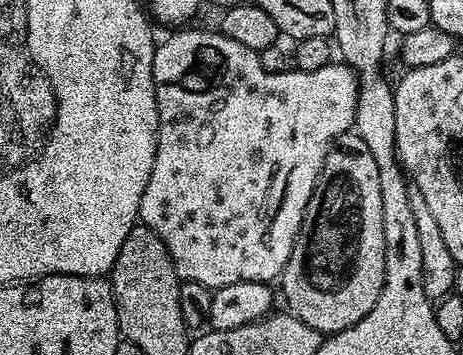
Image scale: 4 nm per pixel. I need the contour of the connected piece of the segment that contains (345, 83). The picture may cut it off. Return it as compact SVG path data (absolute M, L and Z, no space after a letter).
M189 28L171 31L174 33L154 49L152 74L158 103L158 145L148 186L140 198L139 221L150 227L163 240L181 281L200 283L211 289L223 288L241 280L277 281L292 254L292 246L296 242L306 207L312 198L312 190L324 166L324 158L330 153L338 137L347 135L353 129L358 101L358 77L353 68L342 62L331 62L320 70L307 72L266 72L259 53L240 46L240 42L232 42L232 38L223 36L221 31L205 32L202 28Z

